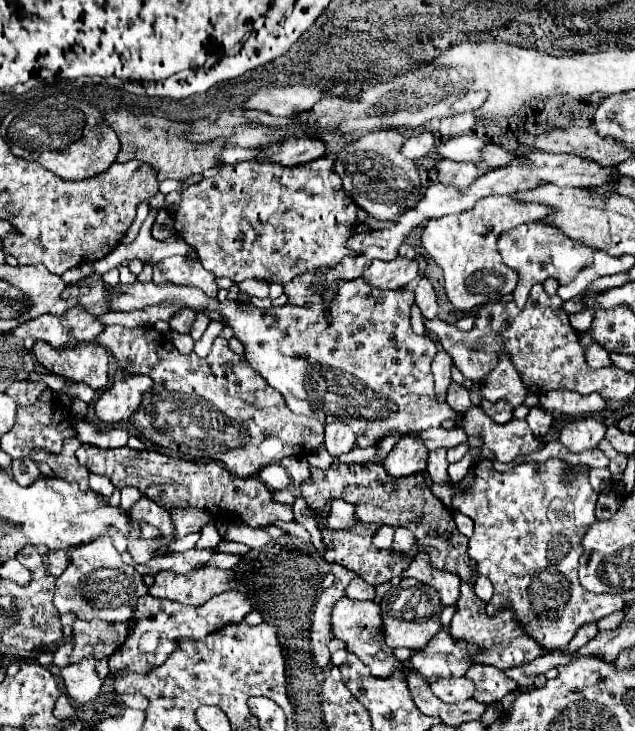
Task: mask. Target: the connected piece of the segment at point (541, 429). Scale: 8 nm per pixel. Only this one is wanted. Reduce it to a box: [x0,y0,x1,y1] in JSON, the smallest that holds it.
[527,407,553,437]

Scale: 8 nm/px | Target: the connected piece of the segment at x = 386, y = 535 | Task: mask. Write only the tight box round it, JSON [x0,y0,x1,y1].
[373,527,395,549]

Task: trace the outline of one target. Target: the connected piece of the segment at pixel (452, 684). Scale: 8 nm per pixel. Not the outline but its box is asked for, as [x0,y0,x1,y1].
[431,677,475,703]

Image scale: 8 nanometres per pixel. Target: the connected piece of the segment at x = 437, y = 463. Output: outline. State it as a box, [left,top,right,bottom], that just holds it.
[427,449,449,483]

